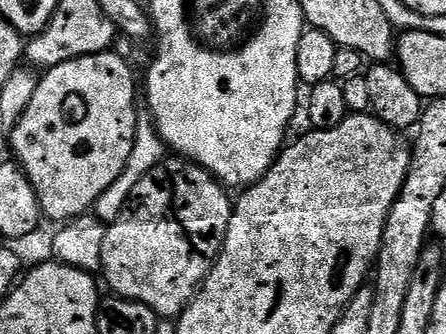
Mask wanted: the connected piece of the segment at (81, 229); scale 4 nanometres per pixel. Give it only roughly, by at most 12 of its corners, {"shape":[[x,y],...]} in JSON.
{"shape":[[148,112],[137,116],[127,167],[93,213],[64,222],[53,237],[58,262],[101,267],[107,225],[140,179],[164,160]]}

